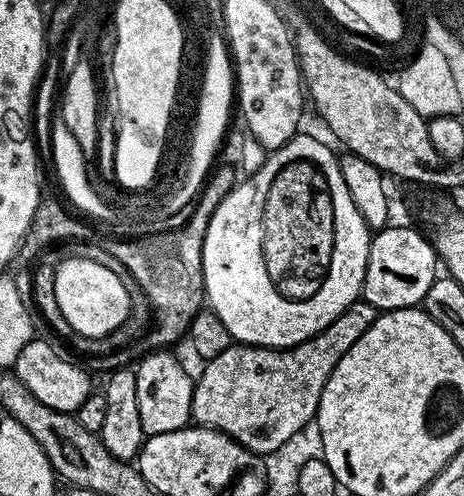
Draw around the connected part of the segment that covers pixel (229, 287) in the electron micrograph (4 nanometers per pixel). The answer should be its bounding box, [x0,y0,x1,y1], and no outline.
[201,131,369,349]

